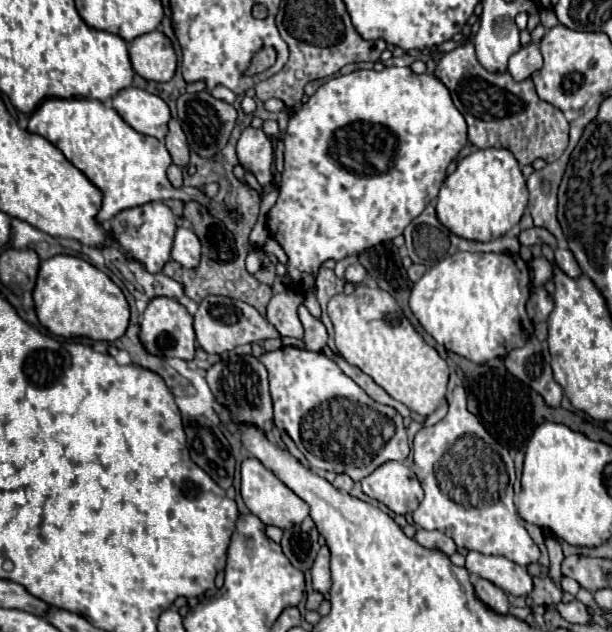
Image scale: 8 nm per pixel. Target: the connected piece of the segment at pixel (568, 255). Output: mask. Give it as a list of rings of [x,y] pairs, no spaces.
[[[557,247],[555,249],[555,261],[557,261],[557,267],[561,271],[565,271],[569,277],[579,277],[581,269],[579,269],[579,265],[577,265],[577,261],[575,261],[575,257],[569,249],[559,249]]]

